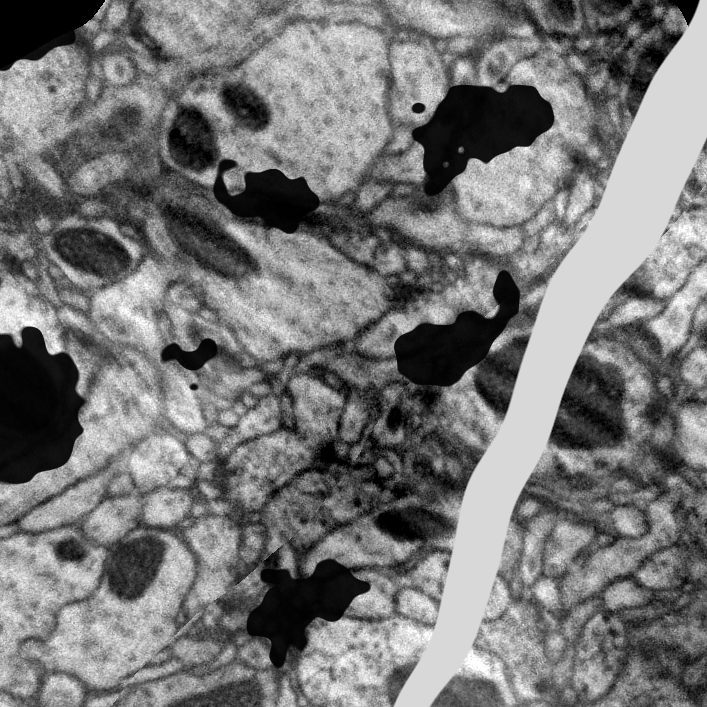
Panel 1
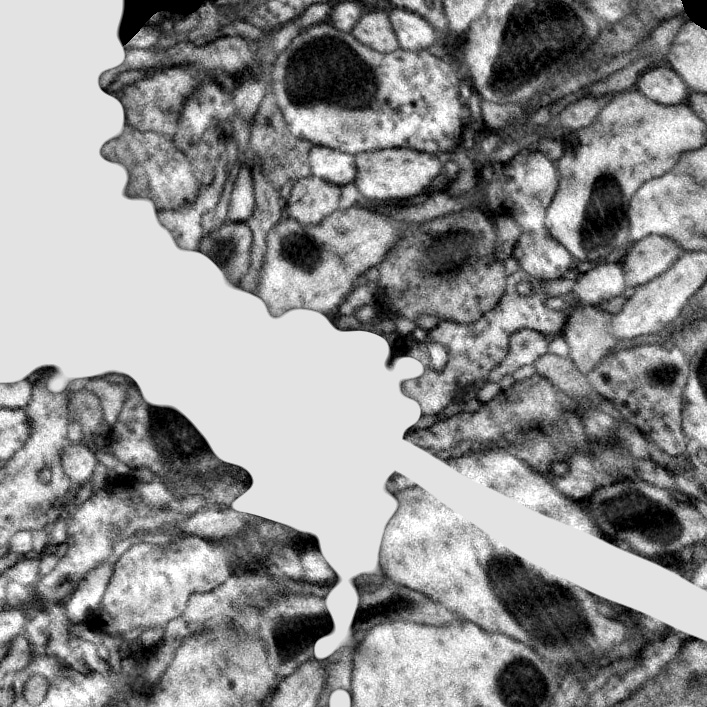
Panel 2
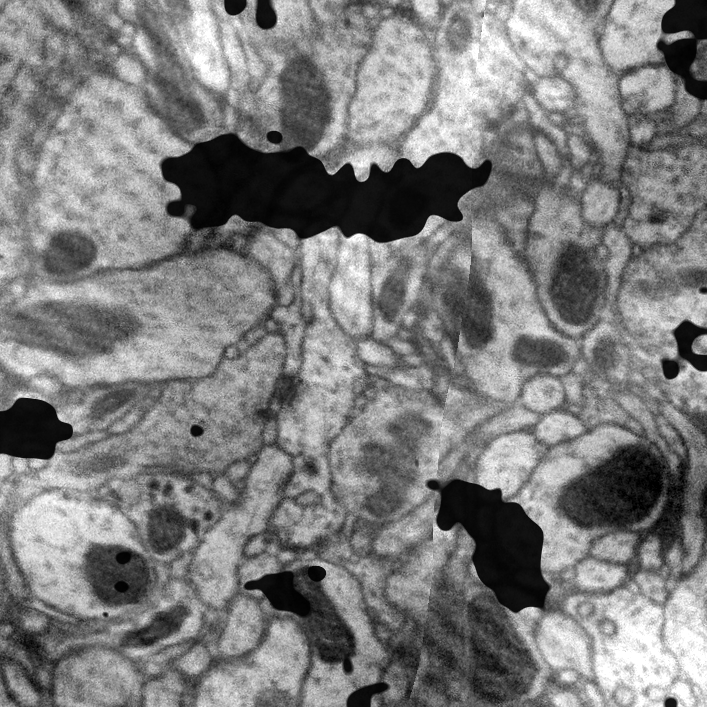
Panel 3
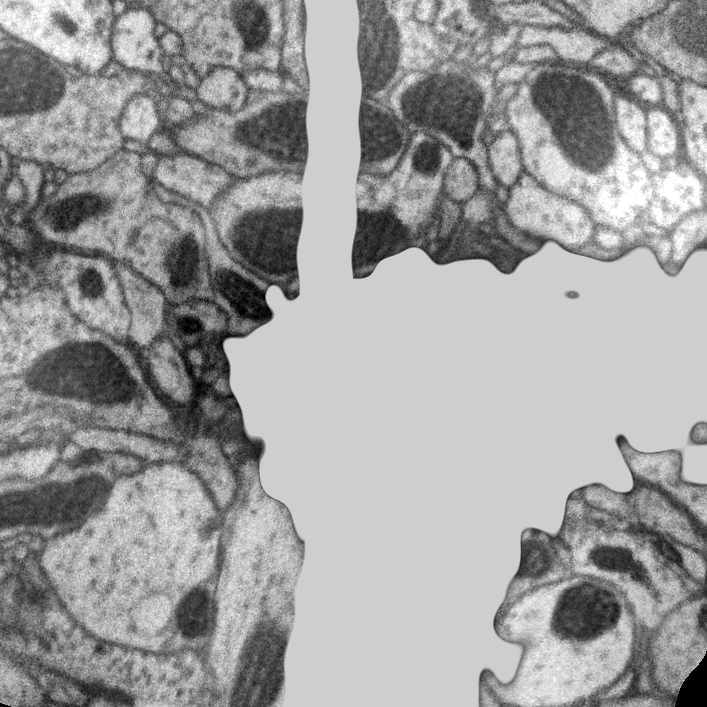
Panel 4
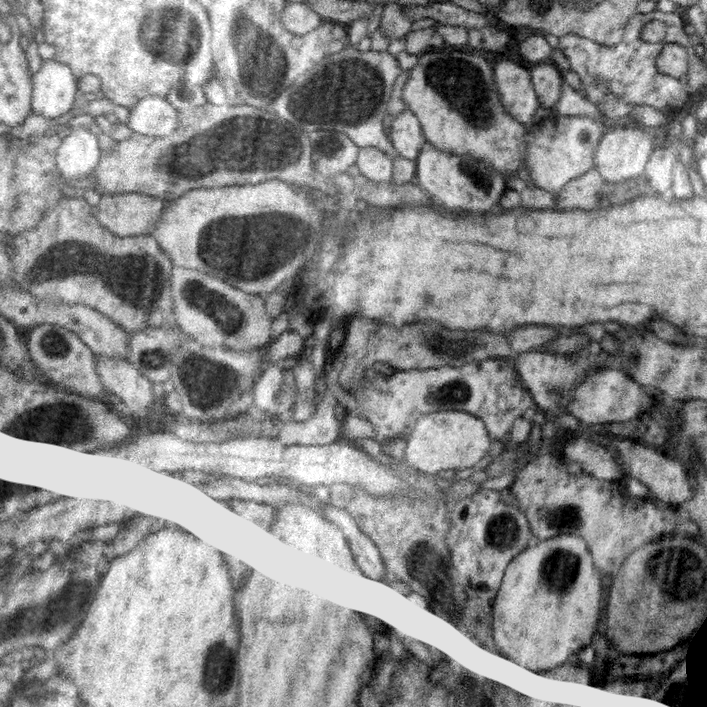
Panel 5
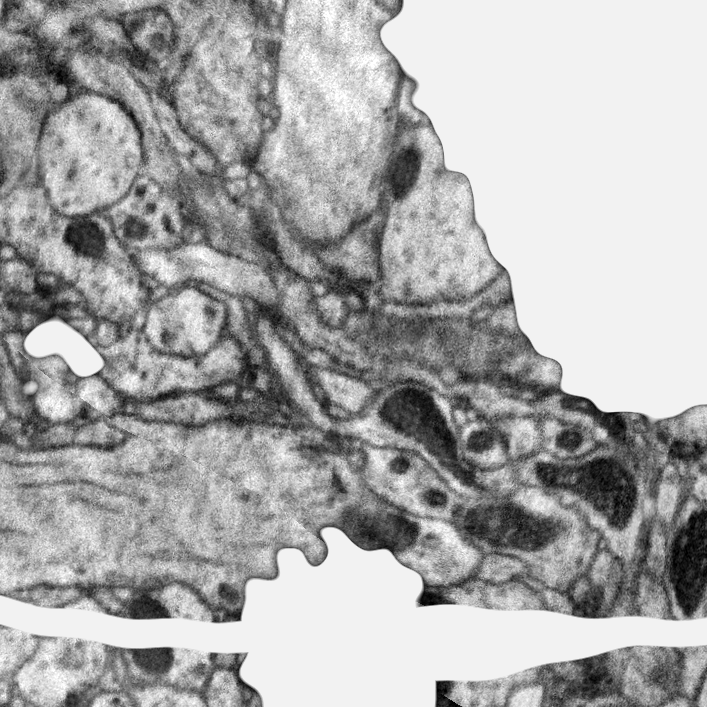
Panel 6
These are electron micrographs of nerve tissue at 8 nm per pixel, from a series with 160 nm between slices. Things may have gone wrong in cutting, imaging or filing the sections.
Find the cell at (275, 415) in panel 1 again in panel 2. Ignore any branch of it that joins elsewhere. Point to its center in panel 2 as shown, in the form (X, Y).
(526, 344)

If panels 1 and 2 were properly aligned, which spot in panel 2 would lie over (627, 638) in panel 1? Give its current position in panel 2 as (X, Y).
(180, 169)

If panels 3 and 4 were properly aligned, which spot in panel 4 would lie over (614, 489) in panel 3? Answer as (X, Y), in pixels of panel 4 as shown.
(574, 119)

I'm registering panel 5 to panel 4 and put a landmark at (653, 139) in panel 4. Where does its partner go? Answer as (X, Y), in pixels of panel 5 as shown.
(541, 101)

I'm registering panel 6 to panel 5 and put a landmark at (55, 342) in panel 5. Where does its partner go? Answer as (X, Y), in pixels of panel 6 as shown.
(564, 447)

